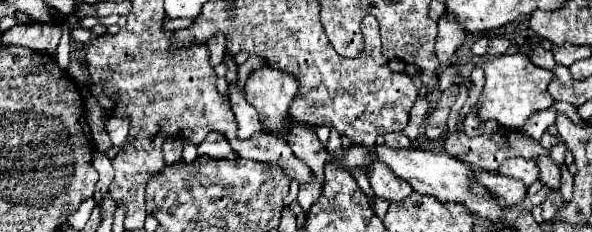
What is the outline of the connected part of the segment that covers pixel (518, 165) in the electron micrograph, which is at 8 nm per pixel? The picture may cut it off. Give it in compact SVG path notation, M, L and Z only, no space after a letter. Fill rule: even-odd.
M508 158L502 162L502 166L498 168L498 174L510 176L510 178L520 178L526 186L530 186L532 182L538 180L538 168L534 160L526 160L526 158Z

